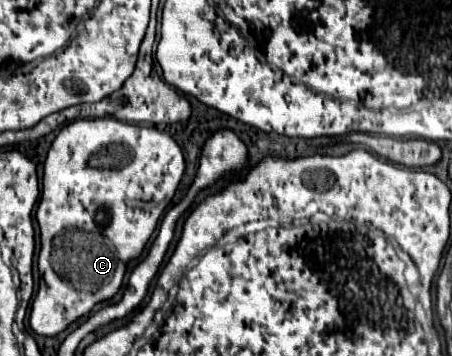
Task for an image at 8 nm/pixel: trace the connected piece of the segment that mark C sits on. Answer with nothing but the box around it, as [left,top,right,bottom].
[30,119,182,337]

